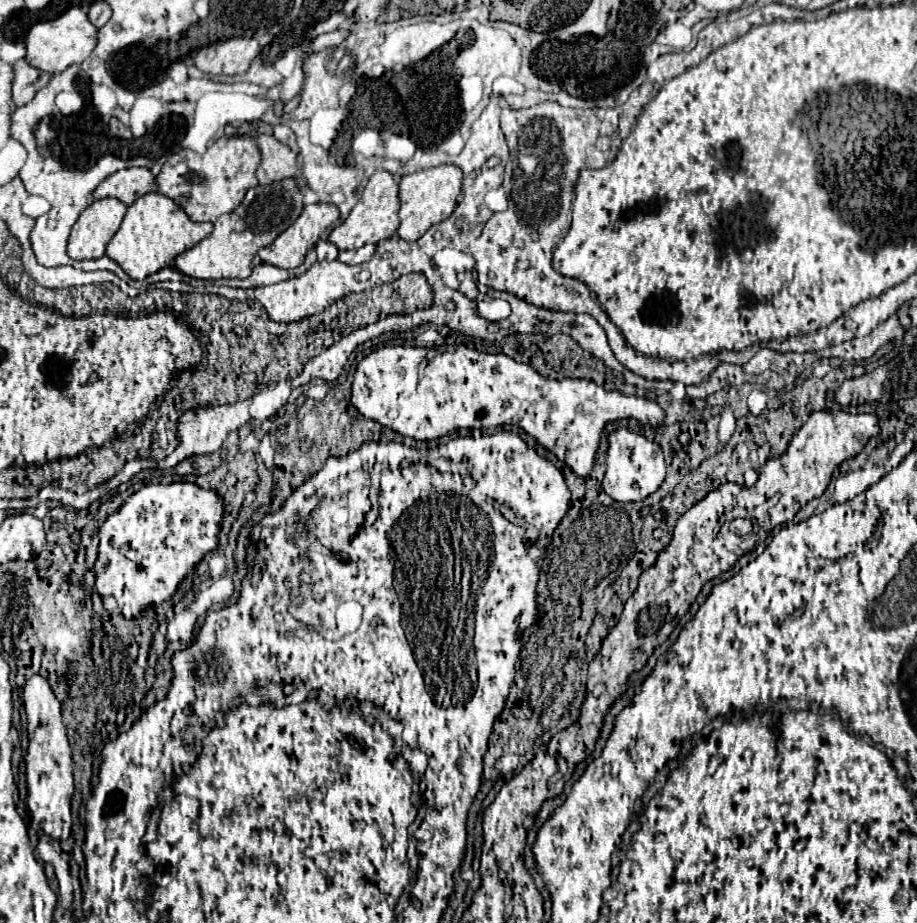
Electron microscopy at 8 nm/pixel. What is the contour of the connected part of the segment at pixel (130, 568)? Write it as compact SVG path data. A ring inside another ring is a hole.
M191 482L177 484L149 484L127 498L127 502L105 520L99 530L99 556L95 562L95 586L101 598L113 596L117 600L119 612L125 618L137 618L147 608L157 606L169 600L183 578L191 576L195 566L203 560L205 554L213 552L219 546L219 530L225 516L225 504L217 490L205 490Z

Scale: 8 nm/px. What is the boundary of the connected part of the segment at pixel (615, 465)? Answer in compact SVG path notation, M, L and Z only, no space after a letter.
M617 428L607 438L607 470L603 478L603 486L607 486L607 494L617 502L637 502L653 494L665 480L665 460L663 450L657 442L645 438L639 432L629 428Z

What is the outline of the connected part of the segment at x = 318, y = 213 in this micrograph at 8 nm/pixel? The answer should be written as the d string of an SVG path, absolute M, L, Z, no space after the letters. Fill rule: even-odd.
M335 204L305 206L301 216L287 228L271 246L259 250L259 258L277 268L297 268L303 264L307 252L317 244L321 234L339 220Z

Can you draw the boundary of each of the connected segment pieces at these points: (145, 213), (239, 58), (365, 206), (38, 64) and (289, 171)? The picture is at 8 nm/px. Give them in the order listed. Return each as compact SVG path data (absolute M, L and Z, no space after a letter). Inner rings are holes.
M149 192L129 206L121 228L107 246L107 256L115 260L133 280L145 280L149 274L171 266L181 252L193 248L211 232L211 222L193 222L171 198L159 192Z
M229 38L201 48L193 62L205 74L245 74L259 54L259 44L253 38Z
M377 170L369 178L361 200L351 210L349 218L343 224L339 224L337 228L333 228L329 242L333 242L339 250L355 250L365 244L377 244L379 240L391 238L399 228L397 212L399 212L399 184L395 184L395 180L389 172Z
M73 6L63 16L35 24L27 34L27 62L43 72L59 74L74 64L85 64L97 46L97 28L89 22L87 12L81 6Z
M259 134L255 142L261 152L261 164L257 168L259 184L271 184L287 176L295 176L299 182L303 182L303 176L297 168L297 156L289 150L289 146L281 144L275 136L267 134Z

